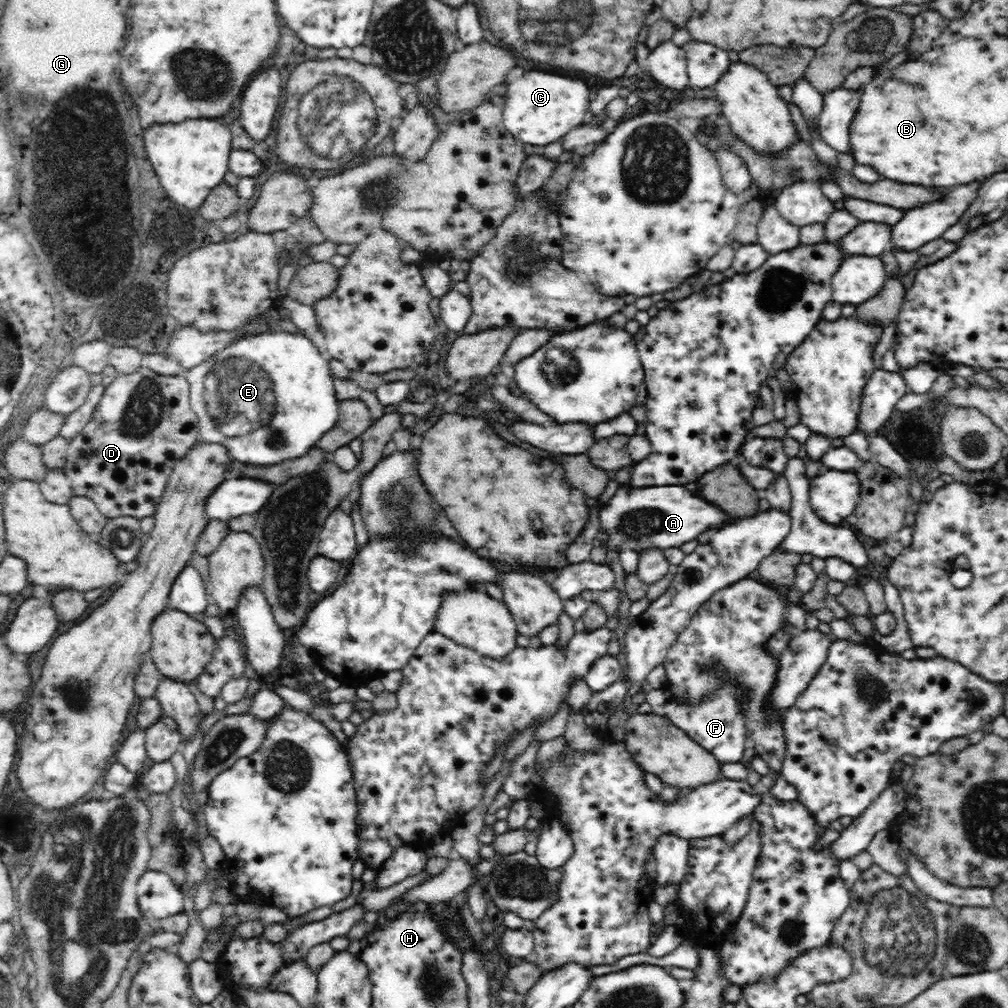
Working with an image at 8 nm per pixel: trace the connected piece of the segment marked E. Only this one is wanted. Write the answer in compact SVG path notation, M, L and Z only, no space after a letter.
M263 332L237 340L208 362L188 371L190 407L199 418L199 435L203 441L218 442L228 449L232 460L244 465L275 465L310 454L339 417L339 400L328 363L324 350L302 334Z

